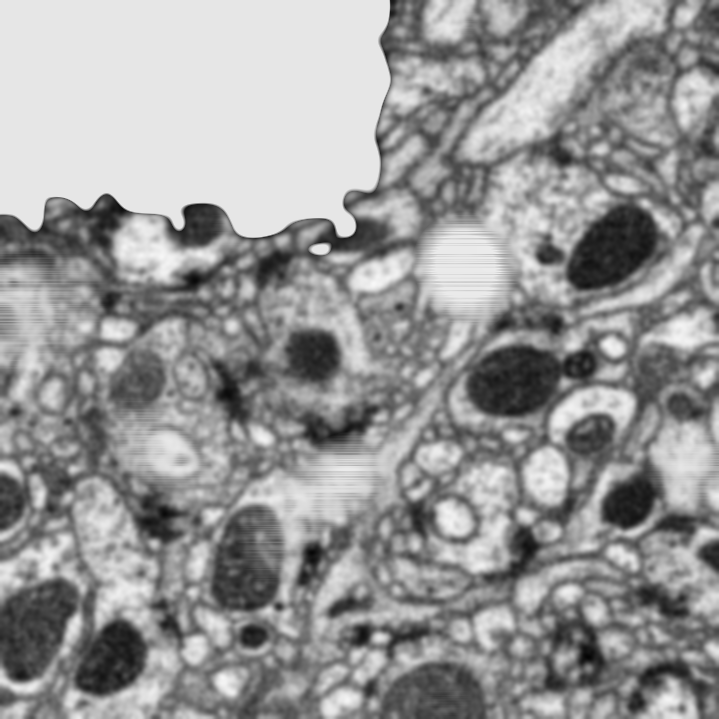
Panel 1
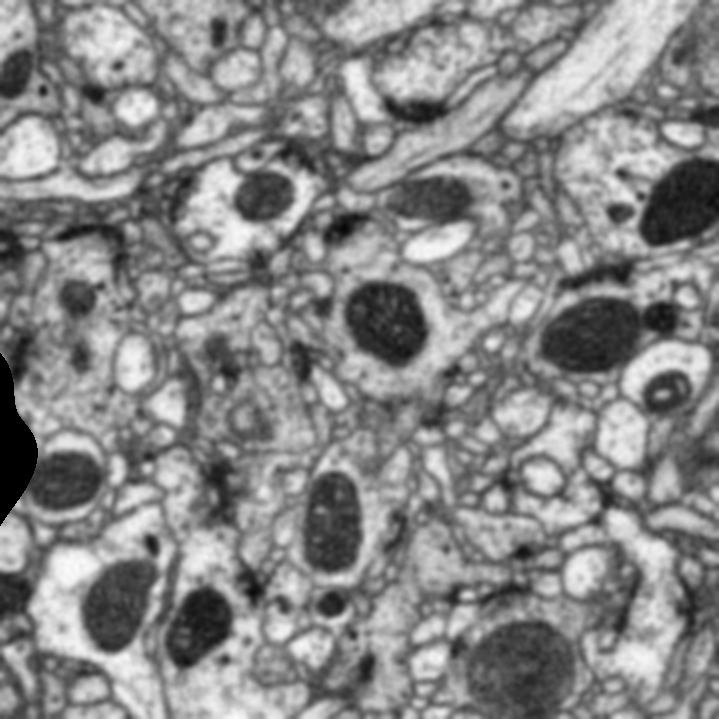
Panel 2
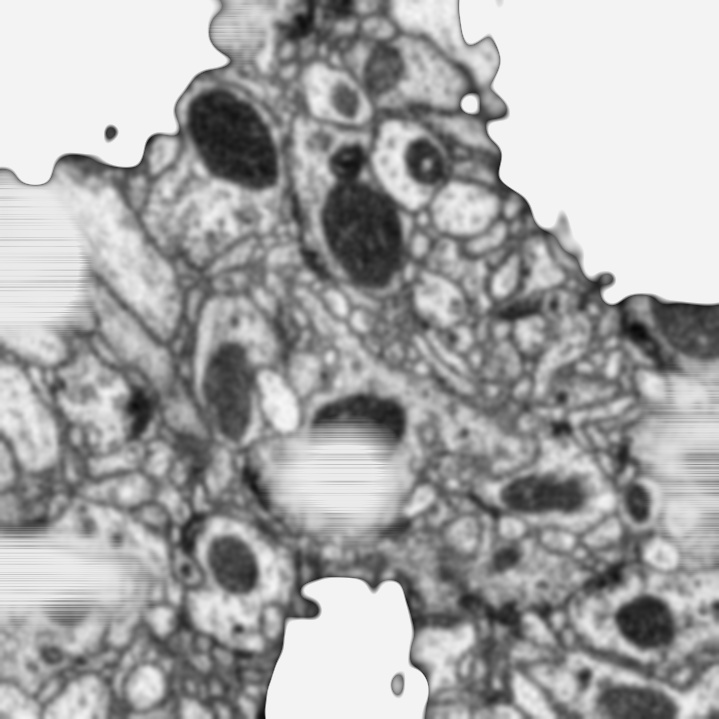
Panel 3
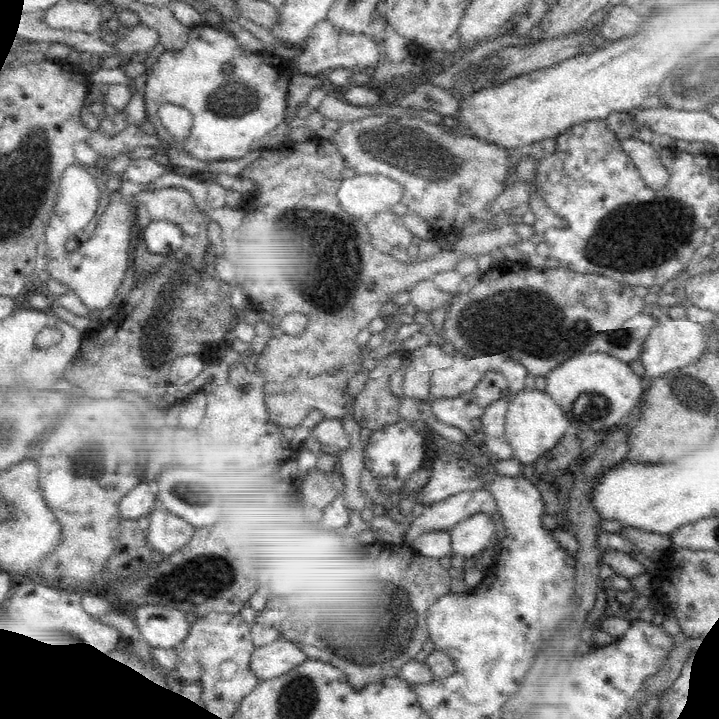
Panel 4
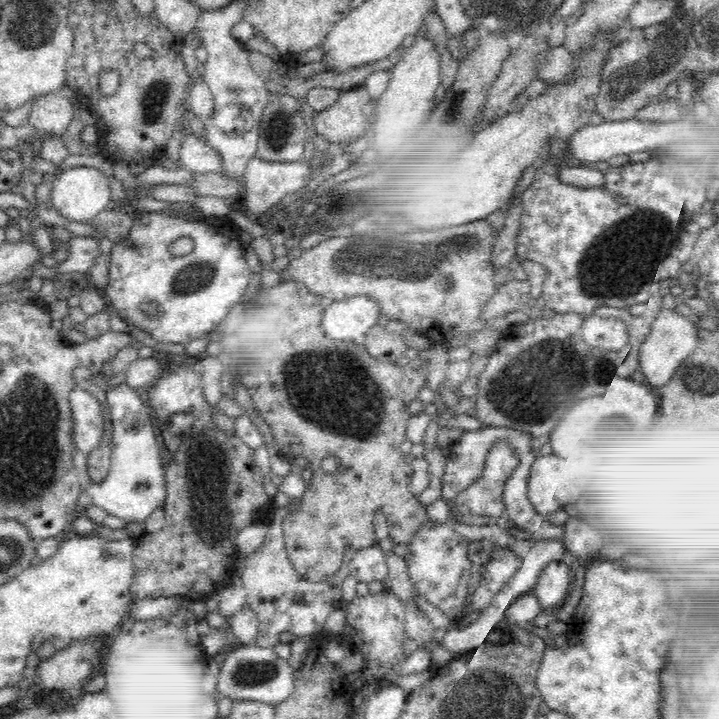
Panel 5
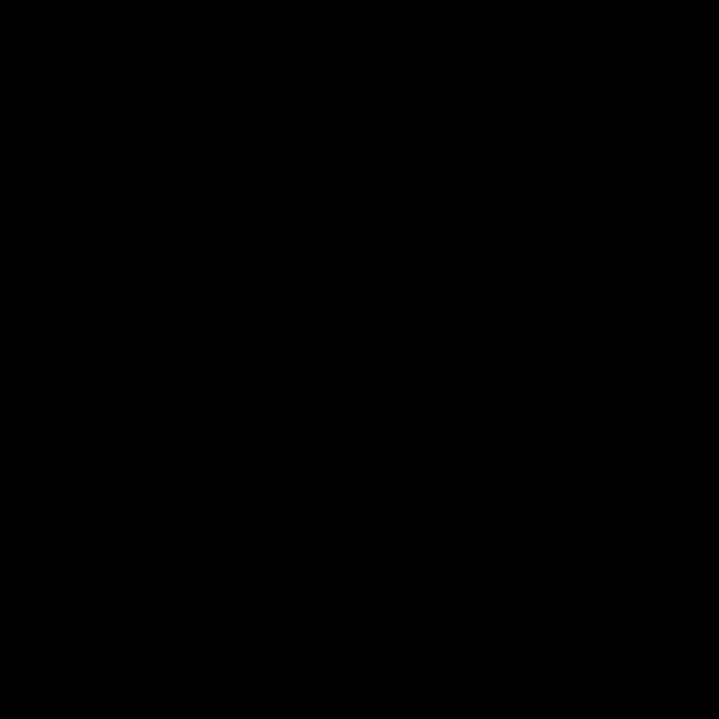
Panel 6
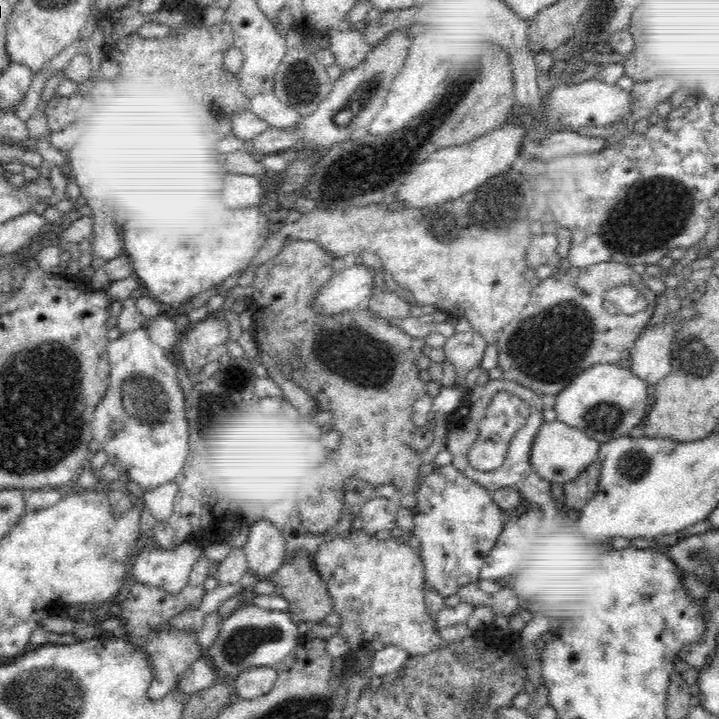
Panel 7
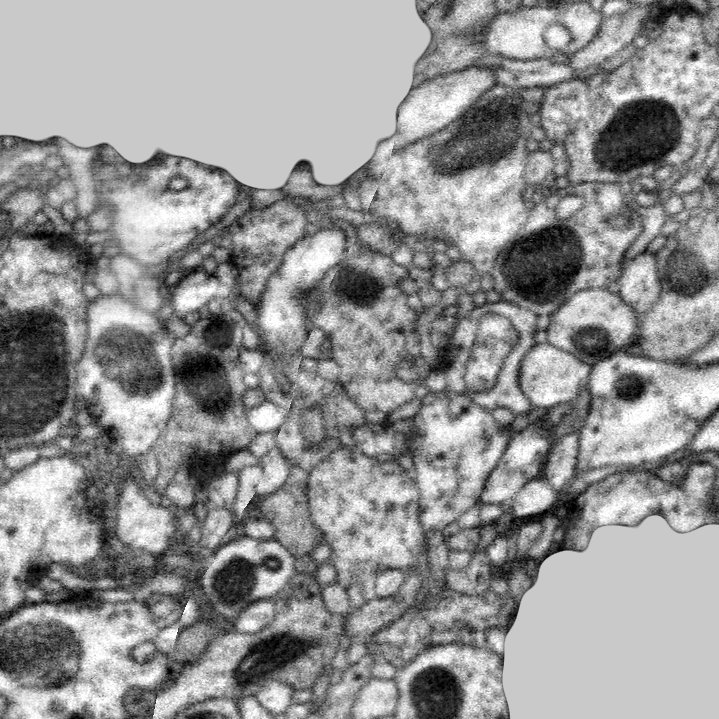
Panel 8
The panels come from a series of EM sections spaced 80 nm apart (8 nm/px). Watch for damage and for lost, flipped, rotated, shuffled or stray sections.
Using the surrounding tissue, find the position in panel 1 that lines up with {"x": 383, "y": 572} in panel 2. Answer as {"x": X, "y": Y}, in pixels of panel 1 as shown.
{"x": 296, "y": 609}

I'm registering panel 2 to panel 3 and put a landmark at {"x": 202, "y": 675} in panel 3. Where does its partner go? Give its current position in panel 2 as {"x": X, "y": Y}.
{"x": 150, "y": 172}

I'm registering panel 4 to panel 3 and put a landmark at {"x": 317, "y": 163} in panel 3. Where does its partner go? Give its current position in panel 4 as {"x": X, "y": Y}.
{"x": 592, "y": 306}

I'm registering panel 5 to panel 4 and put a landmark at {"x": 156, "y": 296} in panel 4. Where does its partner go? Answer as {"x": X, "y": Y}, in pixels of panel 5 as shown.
{"x": 195, "y": 481}

